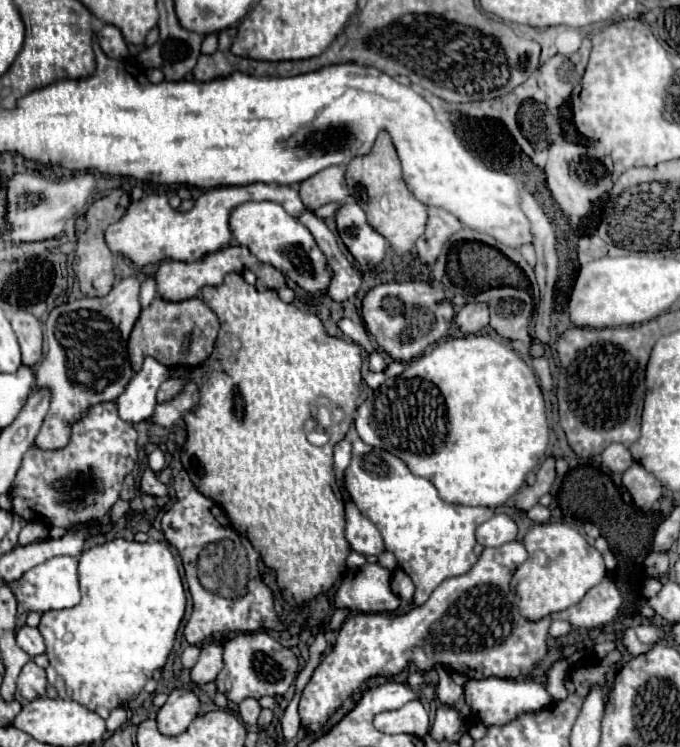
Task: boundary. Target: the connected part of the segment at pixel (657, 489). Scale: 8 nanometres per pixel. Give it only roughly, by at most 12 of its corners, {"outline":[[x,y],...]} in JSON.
{"outline":[[637,462],[623,486],[641,510],[663,496],[661,482]]}

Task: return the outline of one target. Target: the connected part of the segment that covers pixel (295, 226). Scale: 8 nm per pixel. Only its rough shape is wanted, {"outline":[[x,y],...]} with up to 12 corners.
{"outline":[[261,200],[233,208],[241,246],[313,300],[333,272],[311,232]]}

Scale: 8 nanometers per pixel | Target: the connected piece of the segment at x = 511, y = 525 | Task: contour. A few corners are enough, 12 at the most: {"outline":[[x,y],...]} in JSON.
{"outline":[[507,514],[477,526],[483,548],[503,546],[517,536]]}

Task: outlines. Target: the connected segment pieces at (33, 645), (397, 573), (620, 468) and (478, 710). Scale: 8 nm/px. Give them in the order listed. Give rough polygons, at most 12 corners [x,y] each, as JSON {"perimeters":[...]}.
{"perimeters":[[[17,630],[17,642],[31,658],[45,652],[41,632]],[[393,570],[391,590],[411,602],[415,586],[401,570]],[[609,444],[601,464],[607,470],[623,472],[635,462],[629,448]],[[469,680],[465,698],[485,726],[549,706],[533,680]]]}

